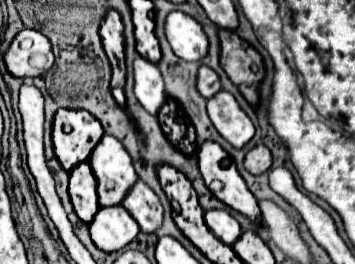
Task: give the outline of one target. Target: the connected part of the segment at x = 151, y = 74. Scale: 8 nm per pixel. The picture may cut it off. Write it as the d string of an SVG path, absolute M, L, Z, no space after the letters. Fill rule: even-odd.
M136 57L134 61L134 95L150 115L158 115L166 103L162 75L158 67L144 57Z

